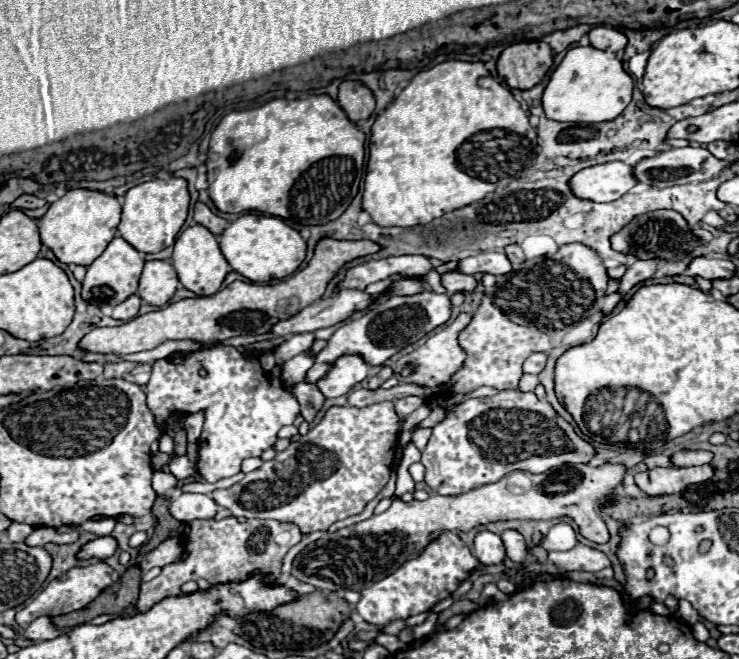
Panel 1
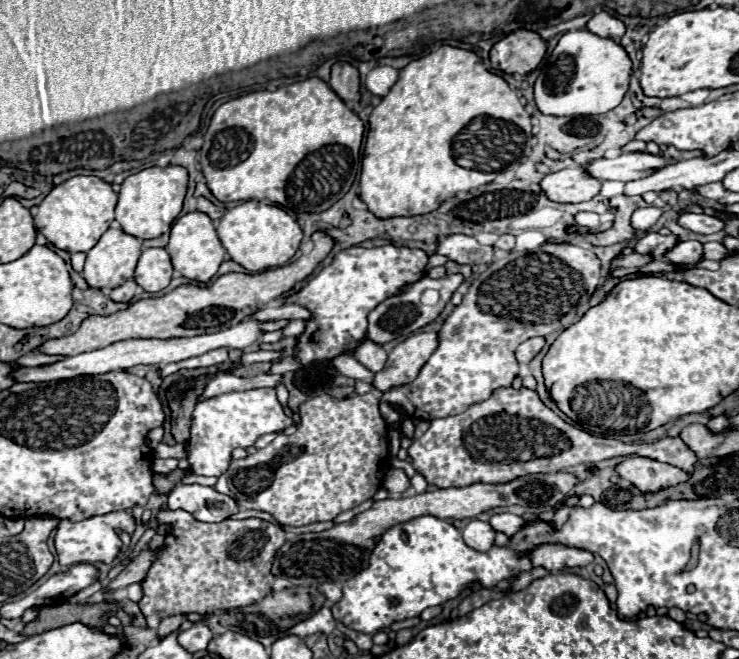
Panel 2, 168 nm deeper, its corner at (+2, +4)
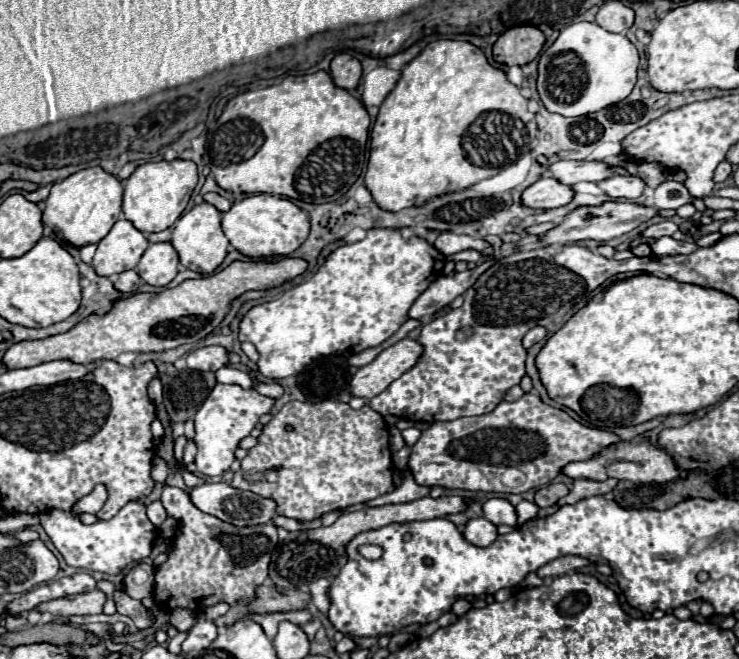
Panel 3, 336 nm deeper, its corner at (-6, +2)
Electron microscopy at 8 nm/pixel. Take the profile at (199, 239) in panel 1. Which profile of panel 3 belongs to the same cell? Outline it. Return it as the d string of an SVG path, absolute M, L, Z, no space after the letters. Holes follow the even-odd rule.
M201 202L193 206L189 212L185 212L173 228L173 238L171 238L173 248L177 250L181 264L189 270L195 270L199 274L211 274L227 256L229 250L229 240L225 238L221 230L221 212L207 202Z

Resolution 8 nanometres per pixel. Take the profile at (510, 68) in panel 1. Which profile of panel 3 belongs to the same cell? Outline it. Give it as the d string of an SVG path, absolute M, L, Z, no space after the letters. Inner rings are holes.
M515 26L505 30L493 44L493 58L499 64L527 64L535 60L545 44L545 34L535 26Z

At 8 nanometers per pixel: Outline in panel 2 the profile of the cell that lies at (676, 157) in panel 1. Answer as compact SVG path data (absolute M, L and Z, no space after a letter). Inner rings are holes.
M625 152L615 158L601 158L587 166L587 172L601 180L641 180L657 172L657 168L665 168L673 164L673 158L665 154L649 154L649 152Z

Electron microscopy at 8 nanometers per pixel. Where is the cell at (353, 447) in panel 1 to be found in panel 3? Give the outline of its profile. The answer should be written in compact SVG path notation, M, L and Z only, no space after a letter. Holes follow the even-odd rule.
M337 400L323 402L287 402L257 436L257 444L241 460L241 468L235 472L233 488L251 490L259 496L273 498L277 502L277 514L295 518L301 522L321 518L331 510L343 510L351 504L377 498L393 492L393 460L389 450L389 428L381 414L371 406L353 410L349 404Z

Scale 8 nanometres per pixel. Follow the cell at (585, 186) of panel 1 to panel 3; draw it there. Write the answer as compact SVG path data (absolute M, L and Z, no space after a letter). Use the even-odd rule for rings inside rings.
M539 178L521 192L521 204L539 210L565 206L567 202L571 202L571 198L573 198L573 190L565 184L559 184L553 178Z

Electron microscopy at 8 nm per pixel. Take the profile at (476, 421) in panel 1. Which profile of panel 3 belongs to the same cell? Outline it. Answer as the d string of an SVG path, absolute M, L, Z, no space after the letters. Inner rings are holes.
M525 394L515 402L501 402L493 412L457 418L451 422L433 422L427 430L421 432L421 438L415 442L409 454L409 470L417 484L423 486L443 486L443 488L461 488L471 492L501 492L501 494L523 494L531 488L547 486L565 464L575 460L589 460L601 448L619 442L613 432L589 428L573 420L565 410L547 406L537 394Z

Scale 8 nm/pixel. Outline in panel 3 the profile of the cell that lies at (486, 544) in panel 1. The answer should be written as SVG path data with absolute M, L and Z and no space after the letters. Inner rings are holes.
M475 518L465 524L463 536L475 546L489 546L497 538L497 528L485 518Z

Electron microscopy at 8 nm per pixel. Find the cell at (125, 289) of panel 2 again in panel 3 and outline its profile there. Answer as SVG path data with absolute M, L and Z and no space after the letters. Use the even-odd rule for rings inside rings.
M125 270L125 272L115 276L115 288L119 292L123 292L123 294L133 294L139 288L141 282L143 280L141 280L141 276L135 270Z

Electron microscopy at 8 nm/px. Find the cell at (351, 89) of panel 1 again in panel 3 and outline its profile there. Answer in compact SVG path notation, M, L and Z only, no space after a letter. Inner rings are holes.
M339 52L331 60L331 78L339 88L345 90L355 90L359 80L361 80L361 64L357 58Z

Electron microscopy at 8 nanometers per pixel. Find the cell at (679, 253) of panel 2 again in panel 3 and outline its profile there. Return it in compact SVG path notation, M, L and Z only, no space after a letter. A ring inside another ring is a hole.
M663 236L651 244L651 252L655 256L675 256L675 254L691 254L697 250L695 242L675 240L671 236Z

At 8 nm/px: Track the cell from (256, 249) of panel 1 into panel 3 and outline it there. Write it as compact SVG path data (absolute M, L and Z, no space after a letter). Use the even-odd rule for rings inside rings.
M253 194L243 200L237 200L227 212L223 212L221 226L229 242L239 252L259 260L271 256L287 256L293 250L297 250L309 234L309 216L289 198L271 194Z

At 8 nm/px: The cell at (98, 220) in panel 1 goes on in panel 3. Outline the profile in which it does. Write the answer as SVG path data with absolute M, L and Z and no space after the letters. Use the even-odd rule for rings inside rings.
M99 166L83 168L61 182L55 182L43 208L43 224L49 226L57 238L77 248L85 244L97 244L111 230L113 222L121 216L123 186L119 178L105 172Z

